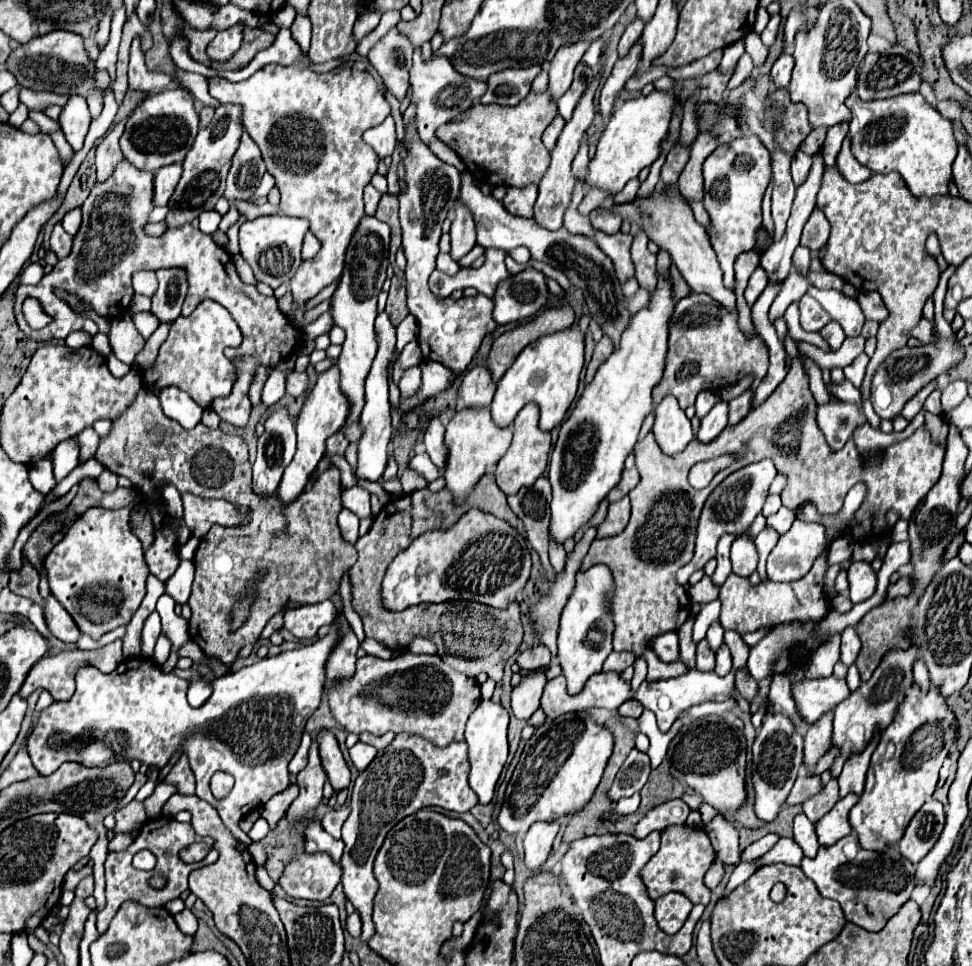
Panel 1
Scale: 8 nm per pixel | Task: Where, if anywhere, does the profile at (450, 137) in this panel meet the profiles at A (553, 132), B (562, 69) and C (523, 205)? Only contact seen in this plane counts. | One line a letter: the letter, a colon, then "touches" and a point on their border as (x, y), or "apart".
A: touches (543, 132)
B: touches (551, 96)
C: touches (522, 186)

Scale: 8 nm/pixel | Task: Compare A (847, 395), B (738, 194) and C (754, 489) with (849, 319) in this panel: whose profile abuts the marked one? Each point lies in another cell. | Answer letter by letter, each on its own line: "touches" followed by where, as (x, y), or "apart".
A: apart
B: apart
C: apart

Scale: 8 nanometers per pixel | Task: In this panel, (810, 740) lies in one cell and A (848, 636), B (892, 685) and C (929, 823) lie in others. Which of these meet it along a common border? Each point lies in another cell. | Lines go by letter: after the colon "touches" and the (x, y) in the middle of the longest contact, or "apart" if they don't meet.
A: apart
B: touches (831, 728)
C: apart

